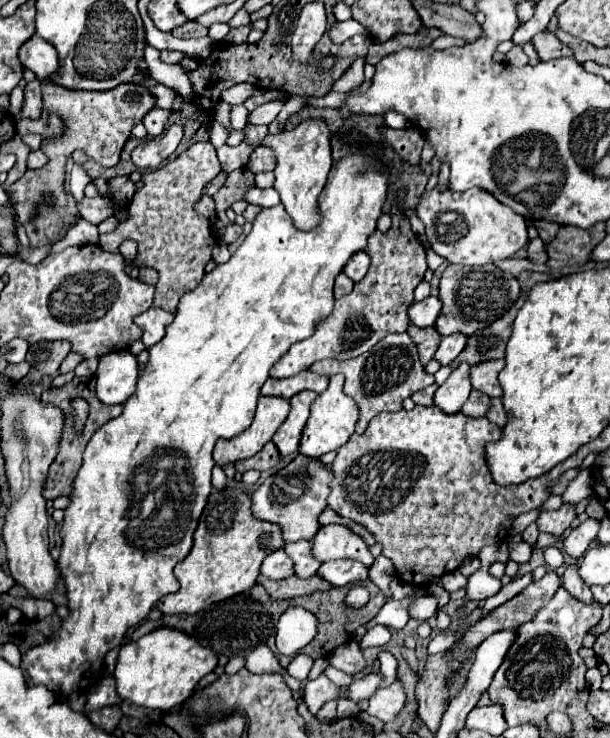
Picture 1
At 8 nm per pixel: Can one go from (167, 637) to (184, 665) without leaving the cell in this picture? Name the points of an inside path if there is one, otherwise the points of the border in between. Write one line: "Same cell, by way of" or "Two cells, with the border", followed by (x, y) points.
Same cell, by way of (164, 651)

